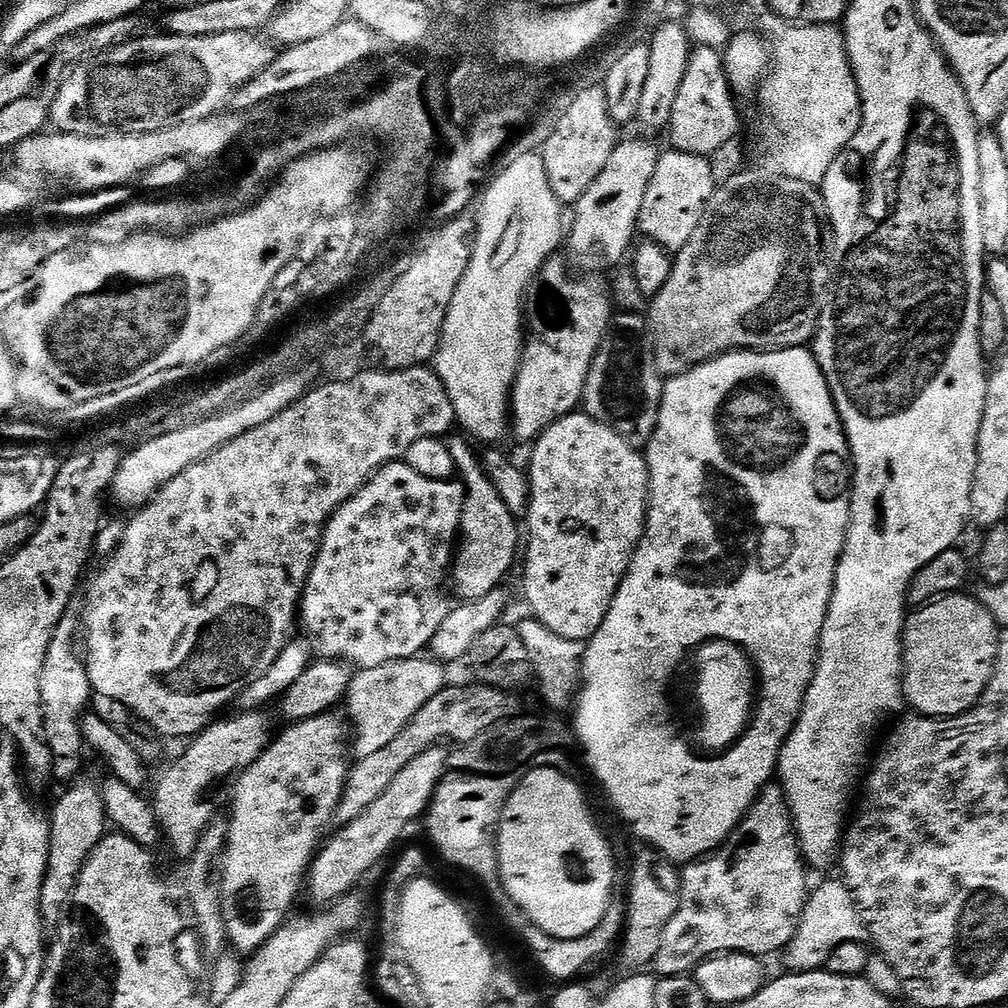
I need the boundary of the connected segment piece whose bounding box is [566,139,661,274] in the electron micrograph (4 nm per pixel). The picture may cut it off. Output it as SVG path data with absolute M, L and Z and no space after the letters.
M621 139L617 143L614 154L610 154L610 162L606 162L606 166L602 166L602 174L598 174L598 178L594 178L594 182L590 182L590 190L586 190L586 194L582 194L582 198L574 205L573 212L576 213L572 216L572 224L570 220L566 248L568 244L568 252L572 255L573 260L571 263L577 269L585 268L585 270L580 270L588 274L596 274L592 272L600 272L603 268L612 268L624 255L626 255L625 257L629 255L630 249L633 247L632 239L638 236L642 198L646 198L646 190L650 186L650 178L654 178L654 166L658 166L660 154L661 149L655 148L648 140Z

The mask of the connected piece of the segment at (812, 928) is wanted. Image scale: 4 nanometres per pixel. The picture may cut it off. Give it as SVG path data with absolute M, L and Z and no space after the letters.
M843 881L826 882L816 887L809 895L807 906L799 922L795 938L784 951L787 969L794 972L815 972L823 969L834 950L846 942L869 943L871 936L868 924L861 918L856 900Z

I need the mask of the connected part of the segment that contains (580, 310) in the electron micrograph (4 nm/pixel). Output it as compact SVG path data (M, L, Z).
M549 258L545 261L526 293L526 339L520 357L520 369L516 371L516 380L512 383L510 432L518 439L529 442L535 441L553 422L561 416L569 415L583 401L592 360L614 320L612 300L608 297L607 290L602 285L595 284L592 281L595 279L585 278L583 275L572 276L573 269L556 259Z

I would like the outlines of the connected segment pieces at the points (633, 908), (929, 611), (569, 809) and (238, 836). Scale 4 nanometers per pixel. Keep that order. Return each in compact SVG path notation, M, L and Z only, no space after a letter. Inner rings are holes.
M655 850L643 851L637 854L632 864L632 877L628 880L626 923L622 935L624 960L632 970L643 969L643 964L651 965L655 961L662 934L680 905L681 873L677 865Z
M964 595L941 596L931 604L917 607L907 617L904 626L904 698L921 716L951 718L969 712L976 707L996 669L996 650L1000 647L996 619L975 595Z
M533 767L531 770L533 772L528 772L525 774L521 780L518 780L518 783L513 787L512 793L510 794L510 798L504 803L504 813L500 815L500 826L498 829L498 839L496 841L497 854L500 859L500 878L504 882L504 888L510 894L510 898L512 899L512 904L515 907L520 907L522 911L525 912L526 915L529 916L527 918L533 925L540 927L542 930L546 932L548 935L552 935L554 938L562 939L562 940L582 940L584 936L591 934L591 932L597 928L600 923L604 920L604 915L608 912L609 906L612 904L614 899L614 893L612 893L612 887L616 884L616 860L612 857L612 848L608 845L608 840L606 837L600 833L600 828L596 825L596 820L592 817L592 812L588 809L588 804L584 801L584 792L579 788L578 785L575 784L574 781L571 780L570 777L567 776L564 772L559 772L556 768L536 768Z
M325 714L289 723L288 729L269 743L258 762L243 769L235 781L232 821L226 824L228 844L224 847L222 910L226 918L228 941L237 953L256 953L279 928L284 927L284 921L289 919L293 911L291 908L296 895L305 887L312 861L329 835L328 827L336 820L336 811L350 771L346 736L344 740L346 724L341 720L336 714Z

